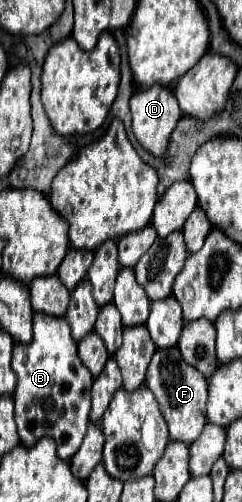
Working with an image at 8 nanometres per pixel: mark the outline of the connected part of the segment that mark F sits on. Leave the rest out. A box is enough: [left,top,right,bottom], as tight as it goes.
[145,347,207,445]

